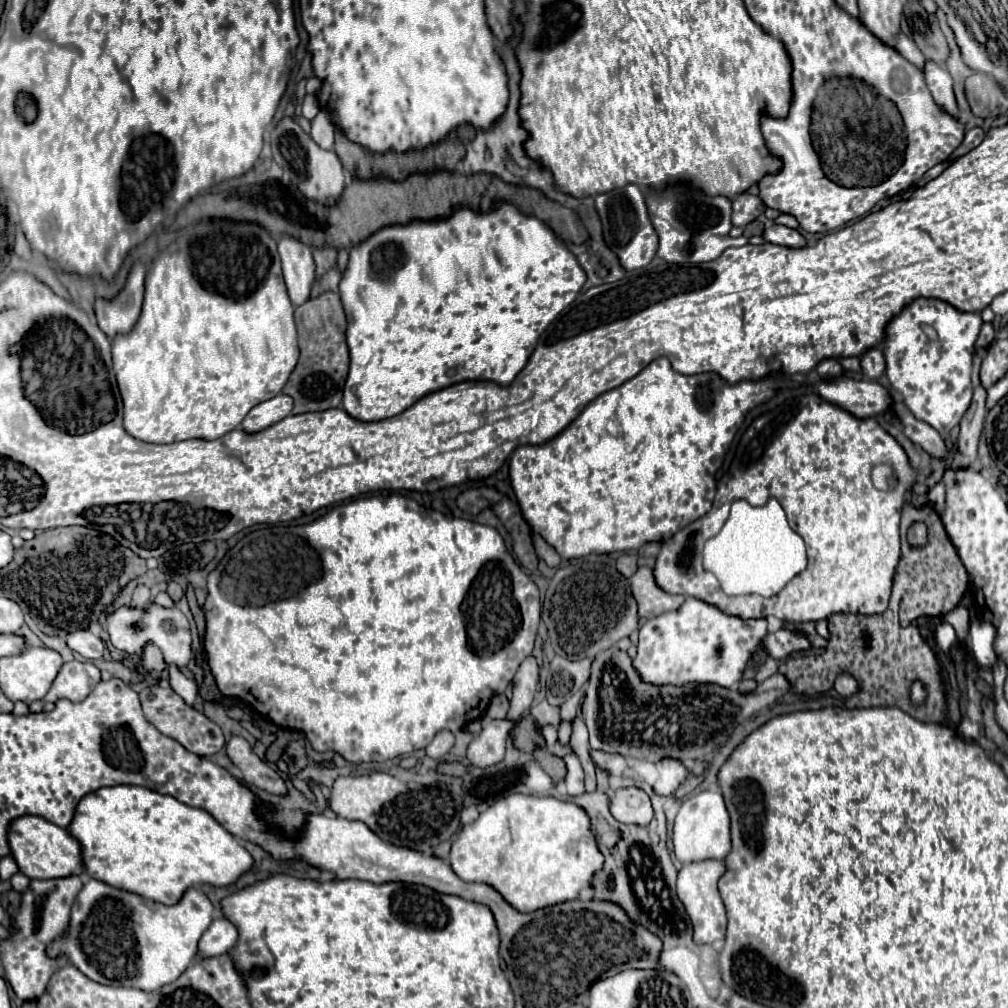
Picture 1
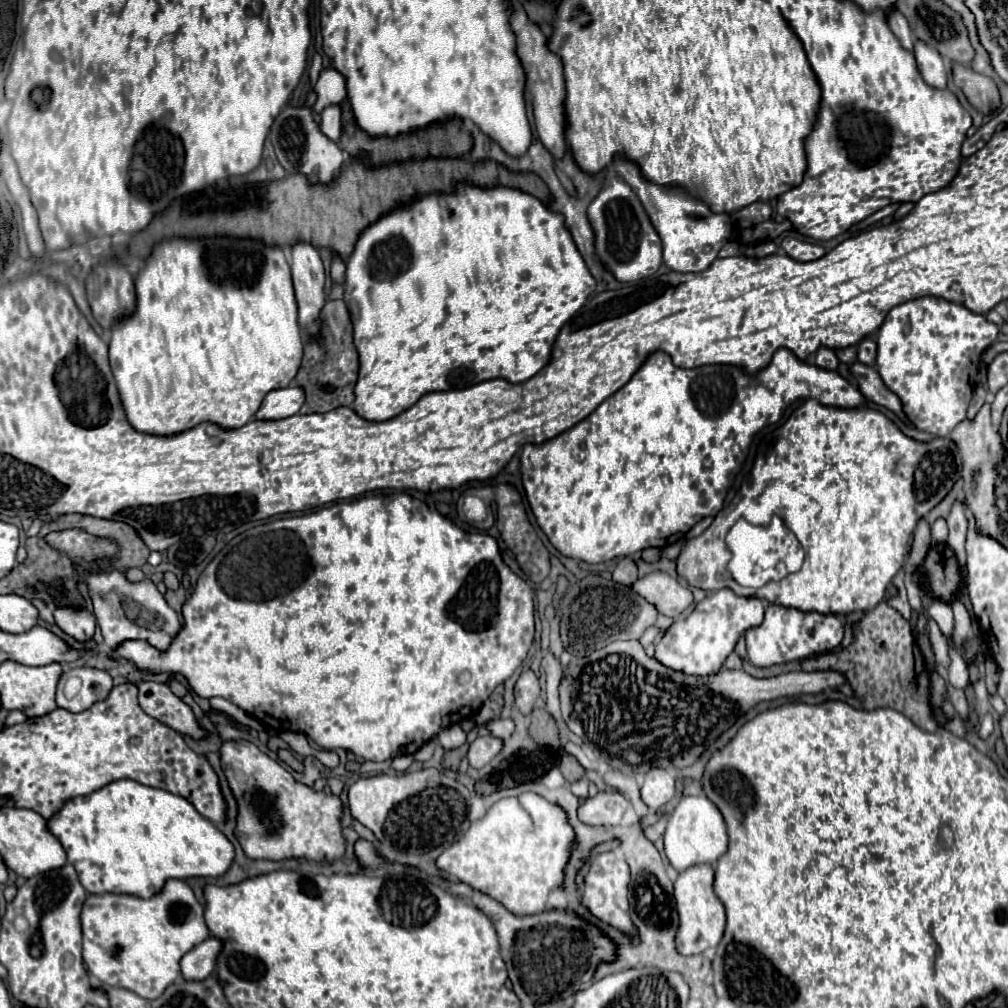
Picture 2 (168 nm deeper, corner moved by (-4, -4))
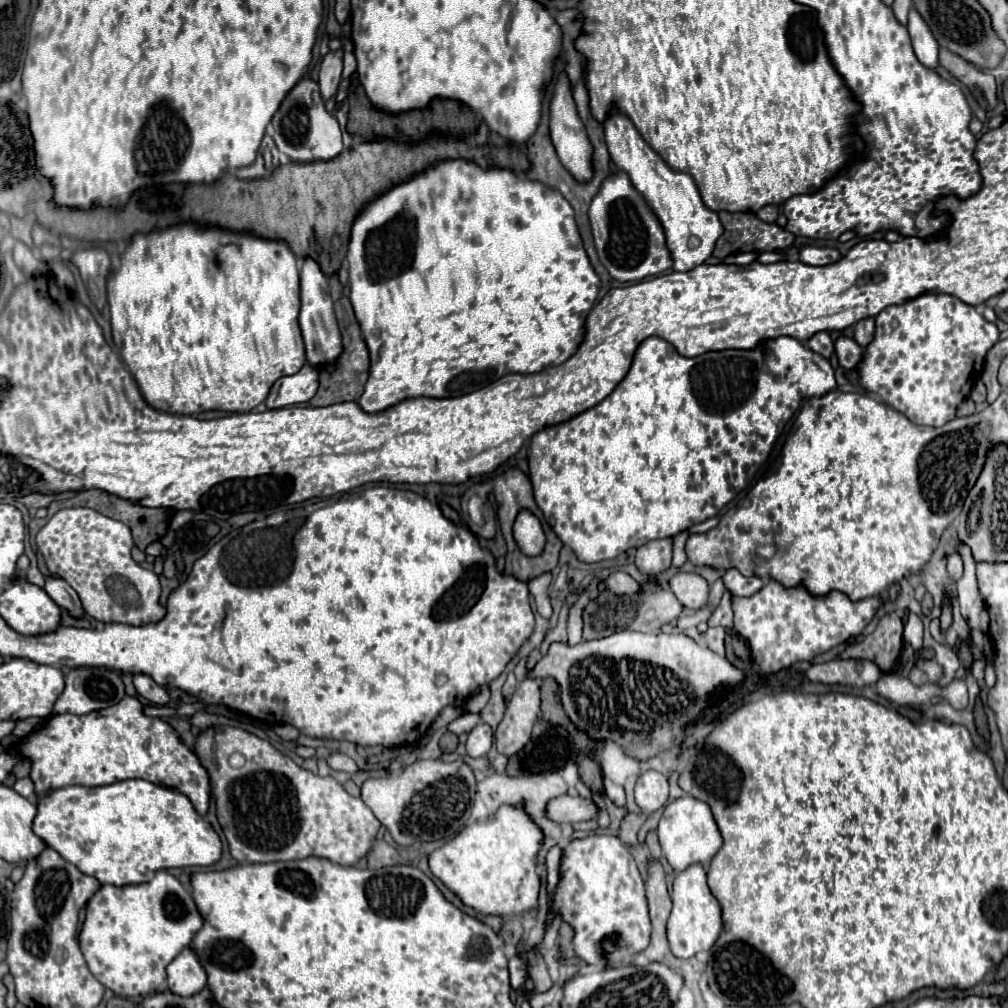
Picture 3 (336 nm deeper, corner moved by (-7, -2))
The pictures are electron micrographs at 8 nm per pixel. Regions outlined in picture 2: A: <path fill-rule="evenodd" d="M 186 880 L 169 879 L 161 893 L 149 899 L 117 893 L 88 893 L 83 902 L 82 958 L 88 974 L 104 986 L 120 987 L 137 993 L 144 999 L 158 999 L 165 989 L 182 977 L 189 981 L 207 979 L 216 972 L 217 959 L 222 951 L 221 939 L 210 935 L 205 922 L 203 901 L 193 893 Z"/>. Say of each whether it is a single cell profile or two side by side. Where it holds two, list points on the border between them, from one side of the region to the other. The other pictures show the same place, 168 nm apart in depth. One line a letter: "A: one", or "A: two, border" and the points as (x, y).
A: two, border (210, 935), (193, 946), (180, 959), (181, 976)

